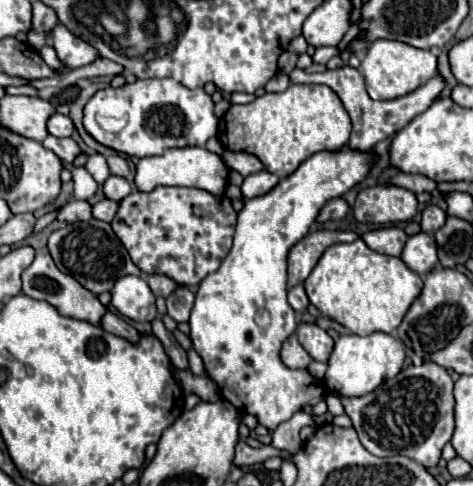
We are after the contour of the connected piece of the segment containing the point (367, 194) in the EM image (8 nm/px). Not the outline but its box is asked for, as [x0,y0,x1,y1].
[352,186,416,222]

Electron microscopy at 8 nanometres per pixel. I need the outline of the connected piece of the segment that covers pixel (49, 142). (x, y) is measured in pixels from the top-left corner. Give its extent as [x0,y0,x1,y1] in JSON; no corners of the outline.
[42,134,80,164]

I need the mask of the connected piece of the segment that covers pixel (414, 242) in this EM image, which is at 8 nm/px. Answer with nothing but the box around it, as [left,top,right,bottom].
[402,232,438,276]

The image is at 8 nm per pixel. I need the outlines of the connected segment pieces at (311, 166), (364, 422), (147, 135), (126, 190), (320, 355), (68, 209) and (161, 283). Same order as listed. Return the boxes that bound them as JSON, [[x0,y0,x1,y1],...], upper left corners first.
[[190,146,378,430],[342,362,454,468],[84,78,218,158],[102,176,132,202],[296,322,334,362],[58,200,92,222],[146,274,178,298]]

